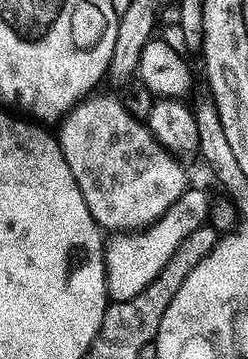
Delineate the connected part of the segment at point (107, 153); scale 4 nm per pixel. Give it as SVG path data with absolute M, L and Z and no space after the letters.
M92 92L87 97L73 106L63 118L59 119L58 141L62 148L62 156L66 156L66 164L70 164L70 172L74 172L74 180L78 184L78 188L82 192L82 196L86 200L86 208L90 208L90 216L94 216L94 220L99 224L101 231L104 232L131 232L133 230L144 230L151 222L156 222L164 215L166 208L170 208L170 204L174 204L178 200L178 196L182 196L184 191L189 189L188 174L184 171L184 166L180 163L181 159L177 155L169 152L162 143L148 131L147 125L143 121L140 122L115 98L112 94L100 94L101 92Z

